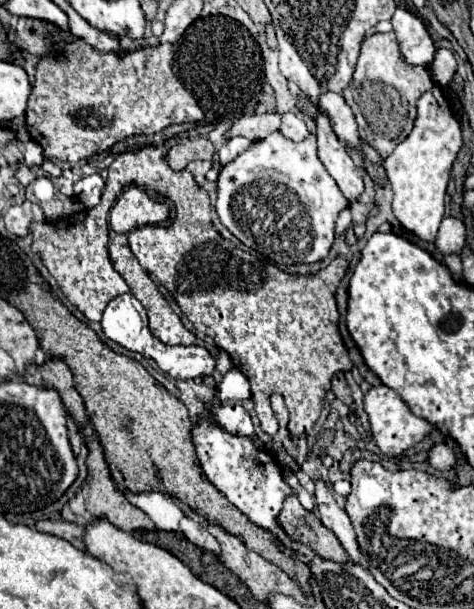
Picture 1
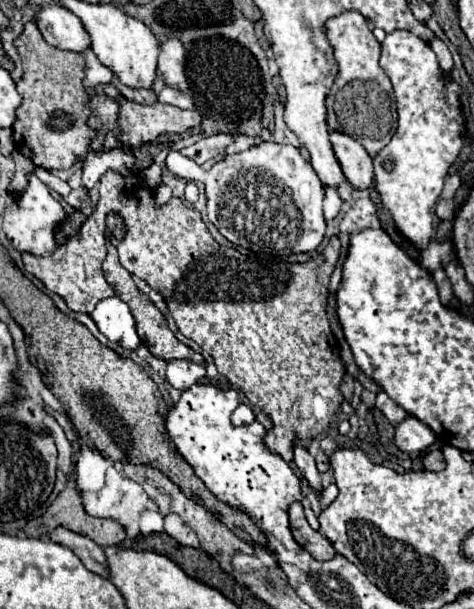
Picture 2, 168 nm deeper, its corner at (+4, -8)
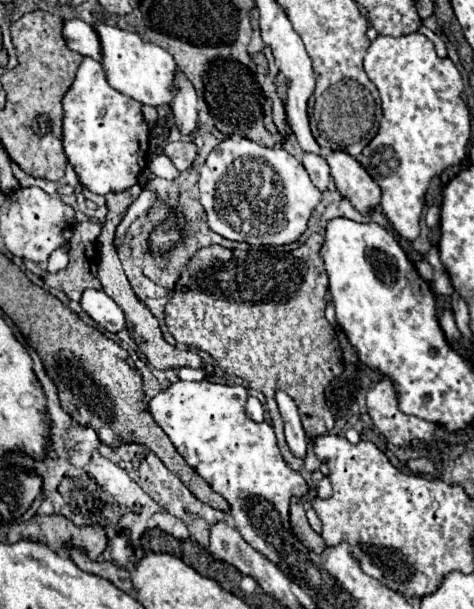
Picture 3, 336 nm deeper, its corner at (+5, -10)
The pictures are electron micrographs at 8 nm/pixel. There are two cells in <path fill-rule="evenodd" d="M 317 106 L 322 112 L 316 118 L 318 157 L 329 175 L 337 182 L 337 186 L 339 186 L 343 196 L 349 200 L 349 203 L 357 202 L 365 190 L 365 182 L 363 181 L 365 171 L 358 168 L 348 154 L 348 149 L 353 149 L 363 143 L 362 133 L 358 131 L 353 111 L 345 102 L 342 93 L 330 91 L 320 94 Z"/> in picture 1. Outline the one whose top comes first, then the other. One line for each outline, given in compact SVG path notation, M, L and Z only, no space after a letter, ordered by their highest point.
M324 92L318 100L320 111L325 113L335 135L348 149L357 147L362 141L362 133L358 131L353 111L345 102L342 93Z
M325 113L316 118L316 125L319 159L349 203L357 202L365 190L363 181L365 171L358 168L350 158L348 148L333 132Z

